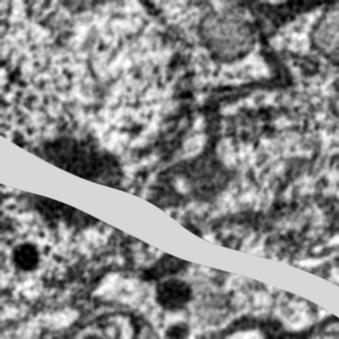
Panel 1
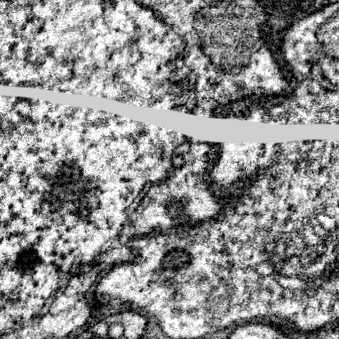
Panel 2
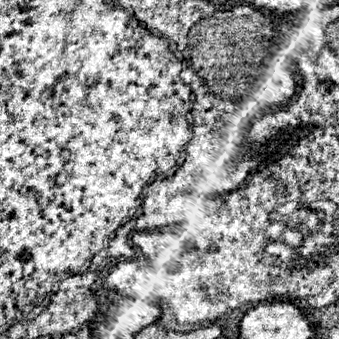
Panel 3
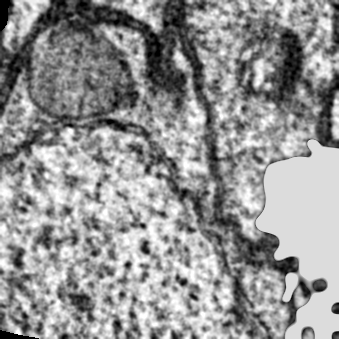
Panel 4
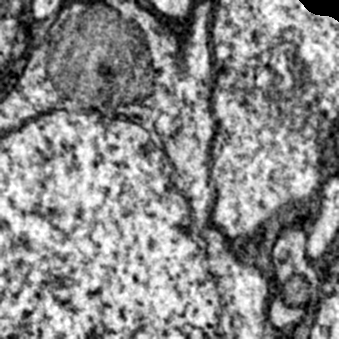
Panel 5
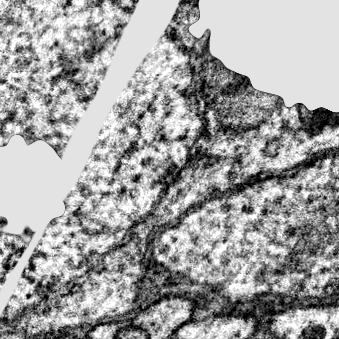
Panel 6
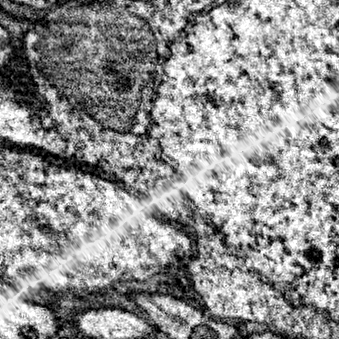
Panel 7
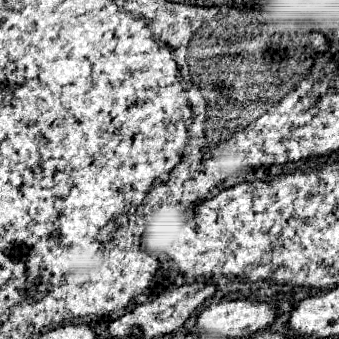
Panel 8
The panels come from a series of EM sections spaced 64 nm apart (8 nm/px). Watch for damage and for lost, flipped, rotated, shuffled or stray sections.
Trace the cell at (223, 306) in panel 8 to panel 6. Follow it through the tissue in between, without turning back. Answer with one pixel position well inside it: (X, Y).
(224, 330)

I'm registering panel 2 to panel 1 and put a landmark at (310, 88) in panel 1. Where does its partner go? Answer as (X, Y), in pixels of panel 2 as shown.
(306, 93)

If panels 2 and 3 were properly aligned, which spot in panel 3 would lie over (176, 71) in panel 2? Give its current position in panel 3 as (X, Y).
(171, 85)

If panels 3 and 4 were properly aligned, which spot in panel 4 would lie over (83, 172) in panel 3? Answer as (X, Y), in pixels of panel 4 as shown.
(144, 249)

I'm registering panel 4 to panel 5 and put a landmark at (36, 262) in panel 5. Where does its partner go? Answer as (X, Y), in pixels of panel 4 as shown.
(54, 283)

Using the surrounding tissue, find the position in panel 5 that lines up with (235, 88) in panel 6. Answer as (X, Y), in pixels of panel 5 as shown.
(116, 82)

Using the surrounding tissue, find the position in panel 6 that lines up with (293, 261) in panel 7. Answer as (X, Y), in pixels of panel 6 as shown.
(44, 260)

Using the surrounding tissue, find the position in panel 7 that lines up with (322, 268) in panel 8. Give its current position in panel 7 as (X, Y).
(21, 265)

